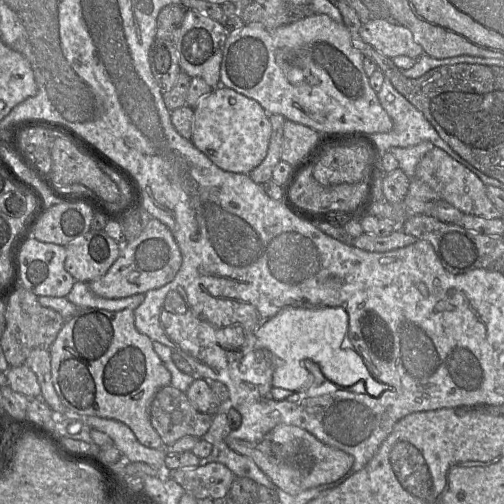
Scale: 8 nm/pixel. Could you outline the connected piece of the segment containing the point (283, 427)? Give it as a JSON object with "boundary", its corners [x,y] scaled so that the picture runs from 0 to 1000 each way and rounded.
{"boundary":[[[552,841],[516,875],[484,875],[452,861],[444,877],[462,895],[500,909],[548,964],[575,982],[667,956],[690,938],[702,919],[702,909],[687,897],[647,883],[599,849],[567,841]]]}

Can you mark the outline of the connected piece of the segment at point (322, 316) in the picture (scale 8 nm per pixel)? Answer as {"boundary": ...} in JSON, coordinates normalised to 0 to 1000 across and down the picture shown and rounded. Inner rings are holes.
{"boundary":[[[677,609],[565,613],[518,643],[508,655],[510,683],[544,706],[540,764],[577,778],[619,758],[619,742],[601,726],[601,714],[617,714],[633,724],[643,748],[671,768],[692,768],[738,748],[712,702],[696,690],[688,673],[690,625]]]}

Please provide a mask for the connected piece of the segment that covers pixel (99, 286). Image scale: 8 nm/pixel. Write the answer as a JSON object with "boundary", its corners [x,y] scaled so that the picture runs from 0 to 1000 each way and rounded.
{"boundary":[[[300,433],[282,462],[264,478],[240,486],[234,514],[212,542],[179,560],[181,577],[210,593],[236,593],[288,583],[339,560],[361,526],[361,502],[337,454],[310,433]]]}

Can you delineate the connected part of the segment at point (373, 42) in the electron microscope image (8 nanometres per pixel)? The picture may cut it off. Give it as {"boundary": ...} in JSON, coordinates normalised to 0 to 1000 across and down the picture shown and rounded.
{"boundary":[[[734,38],[718,48],[714,69],[724,85],[774,117],[788,111],[829,117],[841,107],[817,65],[780,40]]]}

